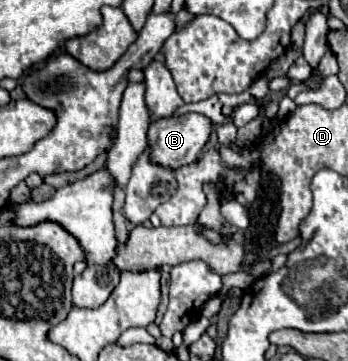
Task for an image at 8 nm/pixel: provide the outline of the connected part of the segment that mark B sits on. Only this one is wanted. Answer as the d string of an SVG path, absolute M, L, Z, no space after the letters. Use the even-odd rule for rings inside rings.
M182 114L182 116L172 116L172 118L156 118L150 122L150 128L148 128L150 162L160 164L170 170L192 164L200 158L208 136L210 136L210 120L202 114Z

